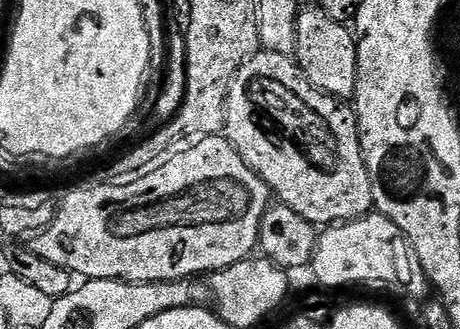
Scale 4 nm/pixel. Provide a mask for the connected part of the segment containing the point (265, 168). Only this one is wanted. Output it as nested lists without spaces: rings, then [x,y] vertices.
[[[277,52],[256,53],[238,70],[228,91],[228,117],[224,119],[226,139],[238,154],[268,184],[279,203],[290,206],[306,222],[317,226],[346,224],[373,211],[372,183],[360,149],[360,127],[351,103],[315,88],[291,56]]]

